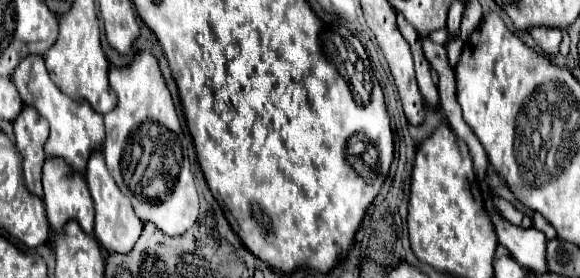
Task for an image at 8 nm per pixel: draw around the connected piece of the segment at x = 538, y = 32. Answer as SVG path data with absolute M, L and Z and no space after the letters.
M534 27L530 31L530 35L532 35L532 39L538 43L538 47L548 57L558 55L558 47L560 47L560 41L562 41L562 31L560 29L554 29L554 27Z

